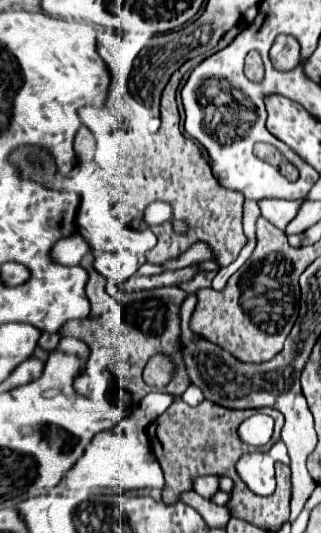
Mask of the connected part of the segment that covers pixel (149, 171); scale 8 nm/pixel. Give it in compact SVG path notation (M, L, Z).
M198 56L190 62L186 62L180 70L176 70L170 78L170 82L164 88L162 94L162 106L160 106L160 130L150 138L150 142L142 148L130 146L126 148L124 166L120 166L120 182L118 184L106 184L110 186L110 196L106 196L112 204L122 204L122 220L130 220L130 226L134 230L148 228L142 222L142 212L150 202L164 200L170 202L174 208L174 220L188 222L188 232L178 234L174 230L174 224L166 222L160 226L152 226L152 232L158 238L158 244L148 250L144 256L148 262L166 262L172 258L178 258L184 250L188 250L194 242L206 242L214 254L214 262L222 268L228 266L238 254L240 248L246 242L246 236L242 232L242 204L244 196L240 192L222 188L216 176L212 174L210 162L202 156L202 150L192 138L186 138L180 132L180 112L176 103L176 92L182 76L198 66L206 56Z

